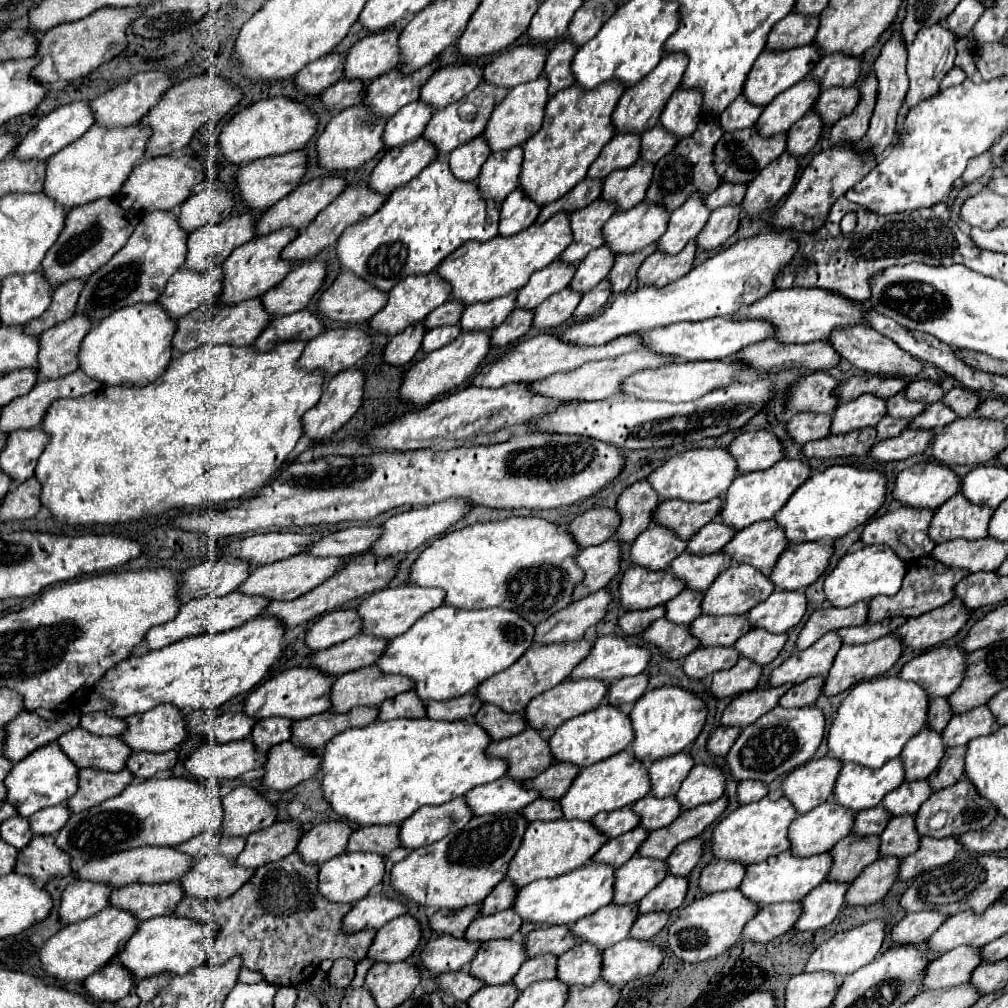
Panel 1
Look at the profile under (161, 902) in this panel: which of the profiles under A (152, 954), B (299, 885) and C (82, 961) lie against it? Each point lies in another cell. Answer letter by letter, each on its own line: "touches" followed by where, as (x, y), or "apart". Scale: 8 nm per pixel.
A: touches (157, 915)
B: touches (178, 904)
C: touches (127, 910)

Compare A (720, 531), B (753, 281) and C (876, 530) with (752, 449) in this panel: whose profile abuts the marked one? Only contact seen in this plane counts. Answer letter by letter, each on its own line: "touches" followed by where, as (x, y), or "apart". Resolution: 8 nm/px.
A: apart
B: apart
C: apart

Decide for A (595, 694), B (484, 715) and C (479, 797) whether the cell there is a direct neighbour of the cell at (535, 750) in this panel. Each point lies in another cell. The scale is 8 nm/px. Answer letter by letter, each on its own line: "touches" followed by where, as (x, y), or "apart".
A: touches (536, 729)
B: touches (511, 735)
C: touches (514, 778)

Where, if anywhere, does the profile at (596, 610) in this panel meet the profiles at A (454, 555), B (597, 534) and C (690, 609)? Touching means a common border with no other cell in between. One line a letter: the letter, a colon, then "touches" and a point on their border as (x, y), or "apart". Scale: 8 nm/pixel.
A: touches (554, 614)
B: apart
C: apart

